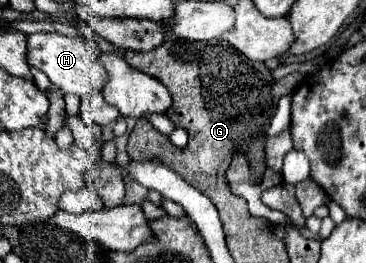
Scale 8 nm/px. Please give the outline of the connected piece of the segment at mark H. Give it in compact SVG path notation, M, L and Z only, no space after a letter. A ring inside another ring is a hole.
M38 32L28 36L28 52L26 52L28 64L40 68L50 78L52 84L58 84L64 90L64 94L84 96L90 90L102 90L106 86L108 72L98 60L98 56L102 56L100 48L86 38L64 36L58 32Z

